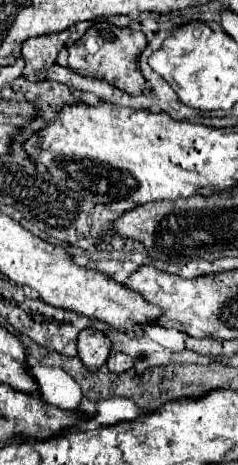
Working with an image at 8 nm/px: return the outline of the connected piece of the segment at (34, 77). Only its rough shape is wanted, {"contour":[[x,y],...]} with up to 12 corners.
{"contour":[[70,33],[42,35],[22,43],[24,77],[44,81]]}

